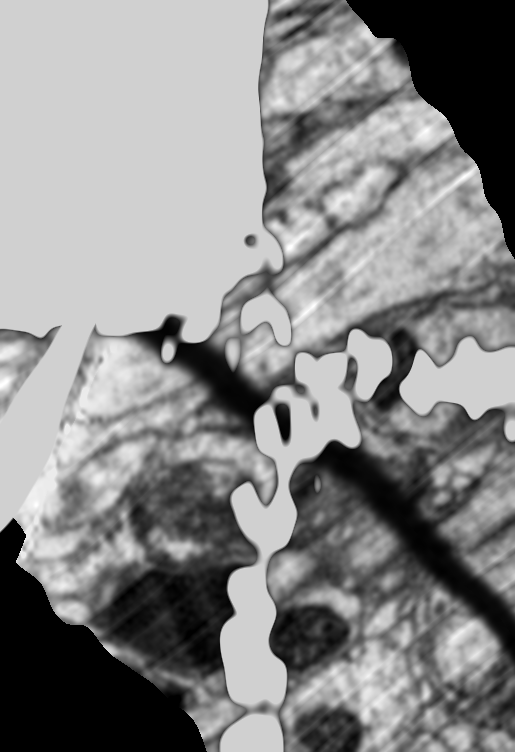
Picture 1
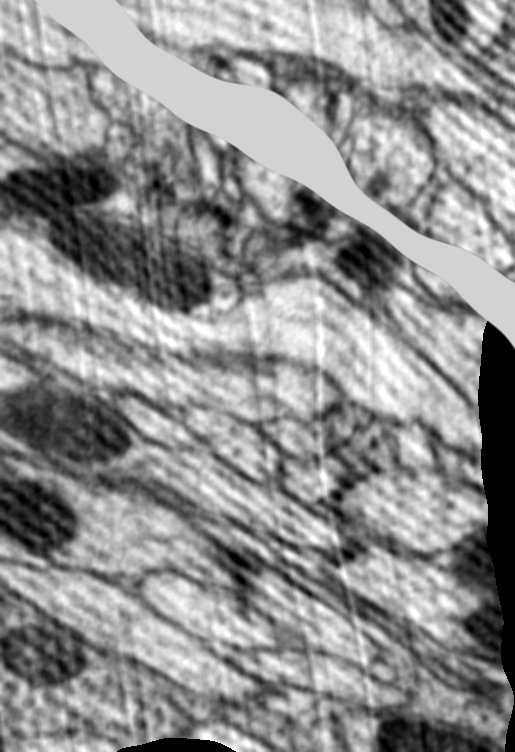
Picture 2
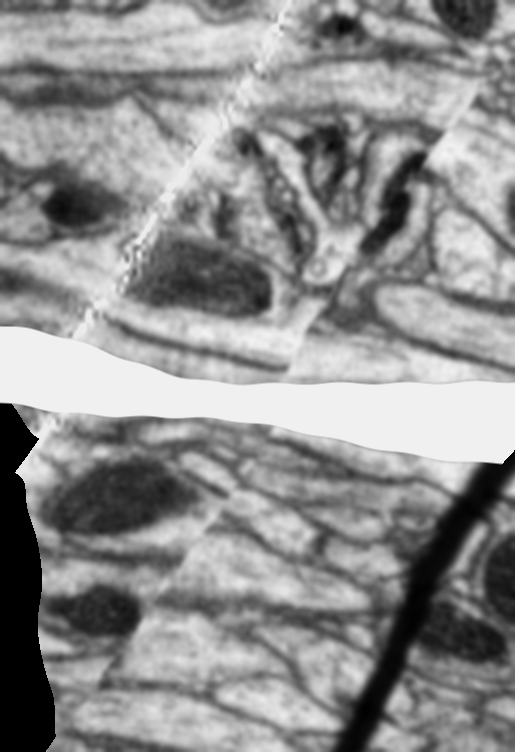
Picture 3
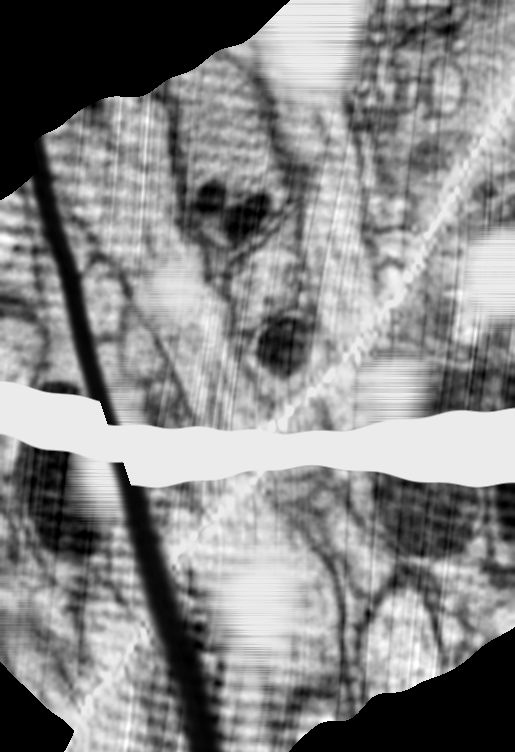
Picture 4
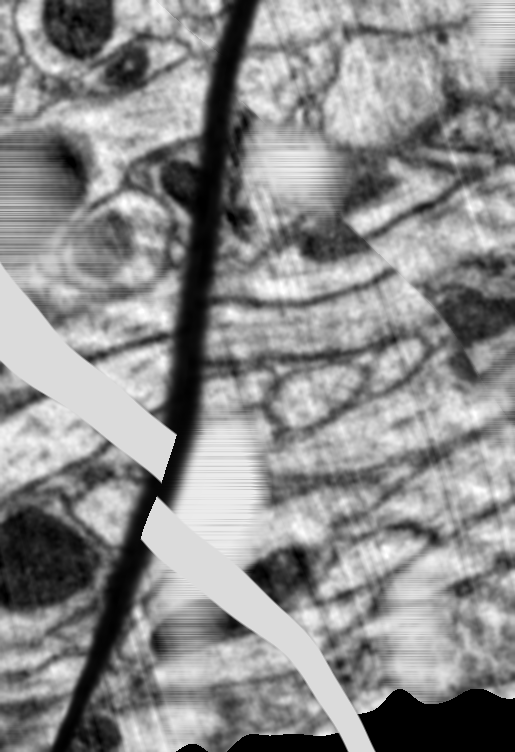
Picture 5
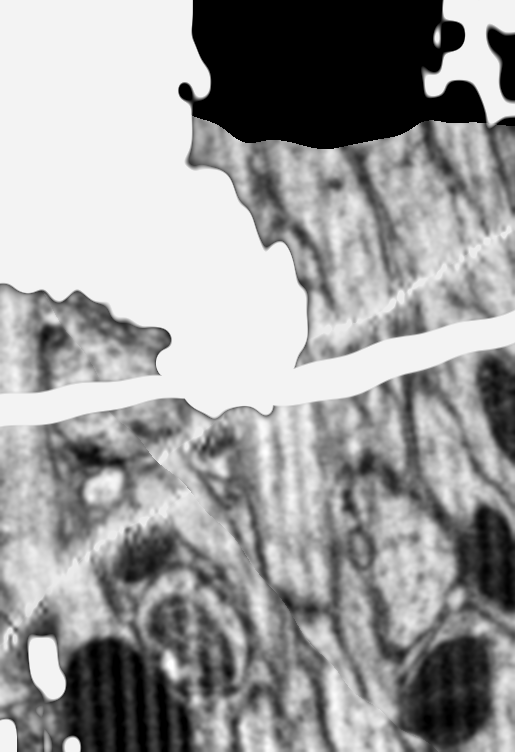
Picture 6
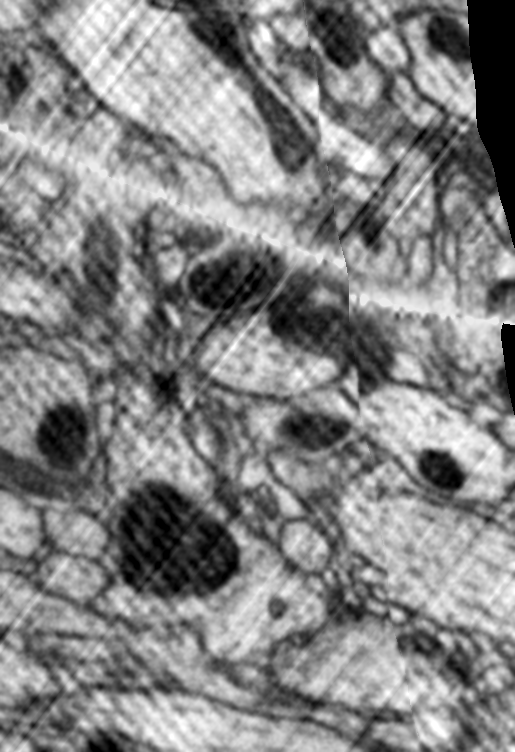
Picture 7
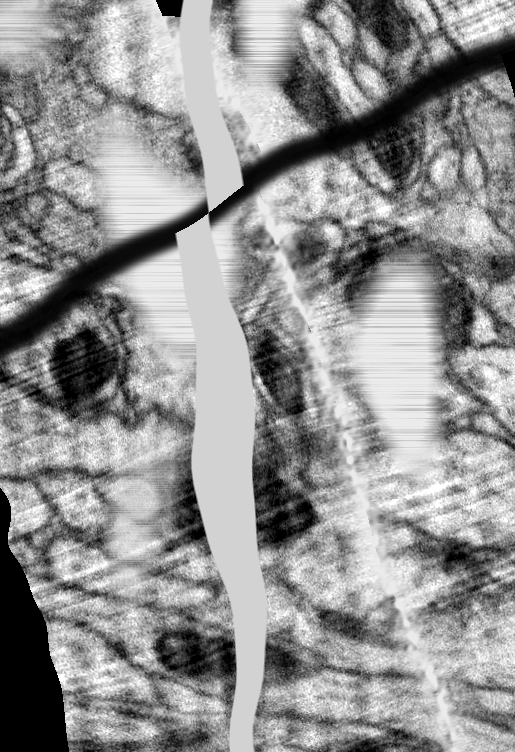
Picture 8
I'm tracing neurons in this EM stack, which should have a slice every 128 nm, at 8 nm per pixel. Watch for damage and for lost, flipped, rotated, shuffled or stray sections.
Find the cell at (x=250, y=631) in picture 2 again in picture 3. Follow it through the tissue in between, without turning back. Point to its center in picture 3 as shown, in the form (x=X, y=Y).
(x=283, y=704)

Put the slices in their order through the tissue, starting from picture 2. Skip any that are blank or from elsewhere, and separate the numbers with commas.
2, 3, 5, 6, 1, 4, 8, 7

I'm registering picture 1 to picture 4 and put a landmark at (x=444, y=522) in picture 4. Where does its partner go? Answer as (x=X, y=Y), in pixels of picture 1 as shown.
(x=169, y=521)

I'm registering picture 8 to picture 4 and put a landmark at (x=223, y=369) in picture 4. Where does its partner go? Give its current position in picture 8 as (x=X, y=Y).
(x=268, y=420)

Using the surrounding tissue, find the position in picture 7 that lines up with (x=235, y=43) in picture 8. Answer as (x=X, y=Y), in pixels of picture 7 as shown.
(x=196, y=25)

